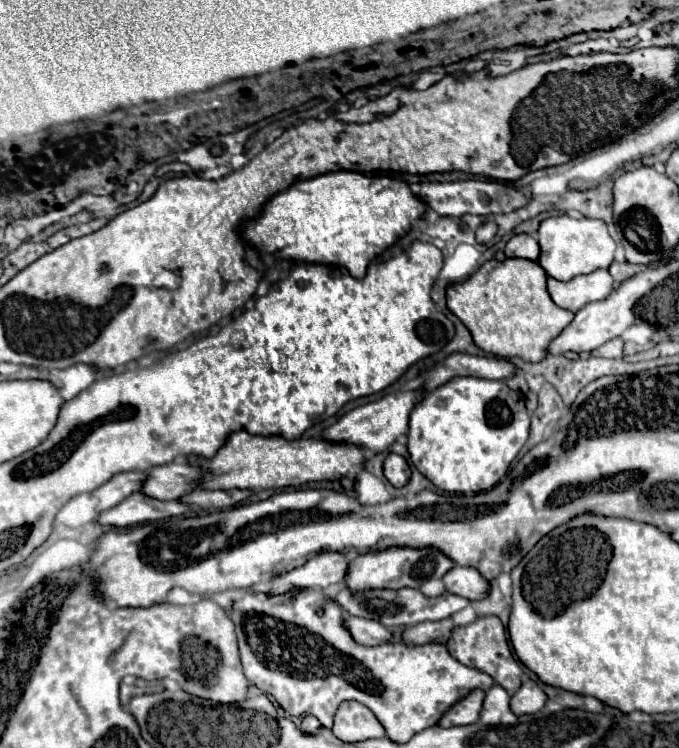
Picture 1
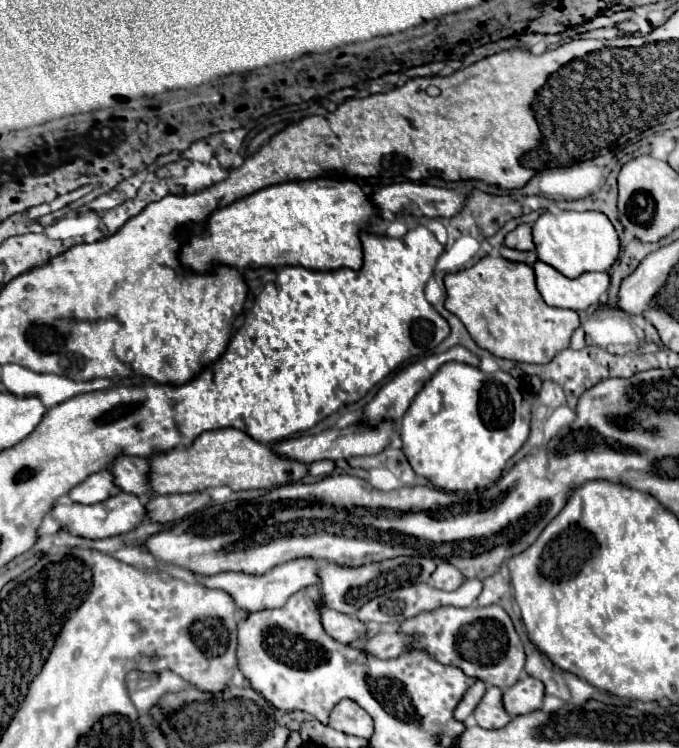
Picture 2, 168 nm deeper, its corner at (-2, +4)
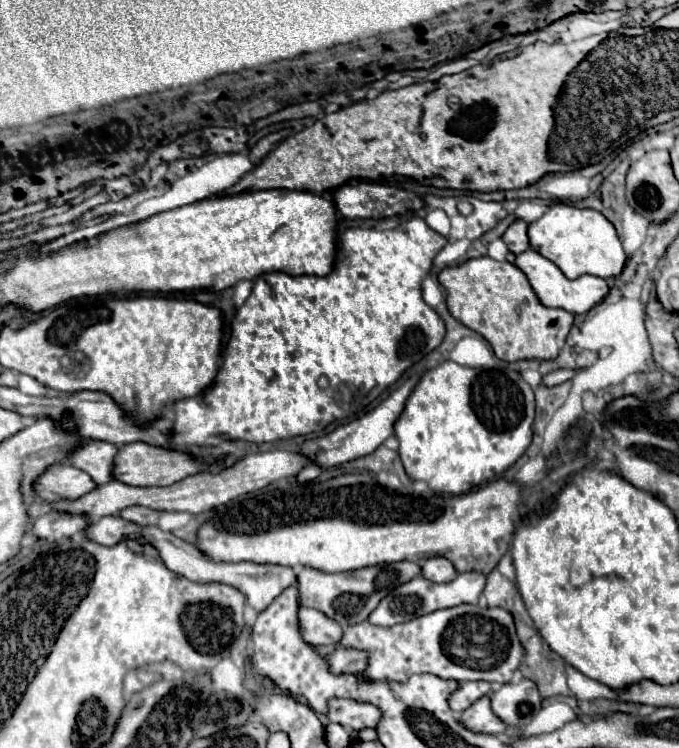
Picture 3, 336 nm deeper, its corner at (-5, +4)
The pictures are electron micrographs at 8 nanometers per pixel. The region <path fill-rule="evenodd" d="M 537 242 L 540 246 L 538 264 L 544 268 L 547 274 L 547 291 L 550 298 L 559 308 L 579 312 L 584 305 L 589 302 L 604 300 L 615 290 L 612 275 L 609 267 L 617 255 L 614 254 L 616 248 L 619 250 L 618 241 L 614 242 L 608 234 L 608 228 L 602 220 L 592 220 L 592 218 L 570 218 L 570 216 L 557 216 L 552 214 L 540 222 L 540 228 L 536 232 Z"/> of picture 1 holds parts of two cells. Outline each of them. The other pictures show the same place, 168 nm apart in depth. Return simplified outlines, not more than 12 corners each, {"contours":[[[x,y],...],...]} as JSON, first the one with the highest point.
{"contours":[[[552,214],[538,264],[567,282],[609,269],[619,250],[602,220]],[[609,269],[563,282],[547,277],[559,308],[579,312],[615,290]]]}

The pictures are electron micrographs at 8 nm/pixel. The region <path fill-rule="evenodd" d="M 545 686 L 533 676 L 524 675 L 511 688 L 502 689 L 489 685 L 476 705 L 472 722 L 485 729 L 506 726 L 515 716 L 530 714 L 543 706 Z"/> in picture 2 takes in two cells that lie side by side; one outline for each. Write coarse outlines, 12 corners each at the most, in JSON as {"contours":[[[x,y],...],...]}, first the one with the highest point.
{"contours":[[[524,675],[503,691],[509,716],[543,706],[545,686]],[[489,685],[472,722],[485,729],[506,726],[502,689]]]}

